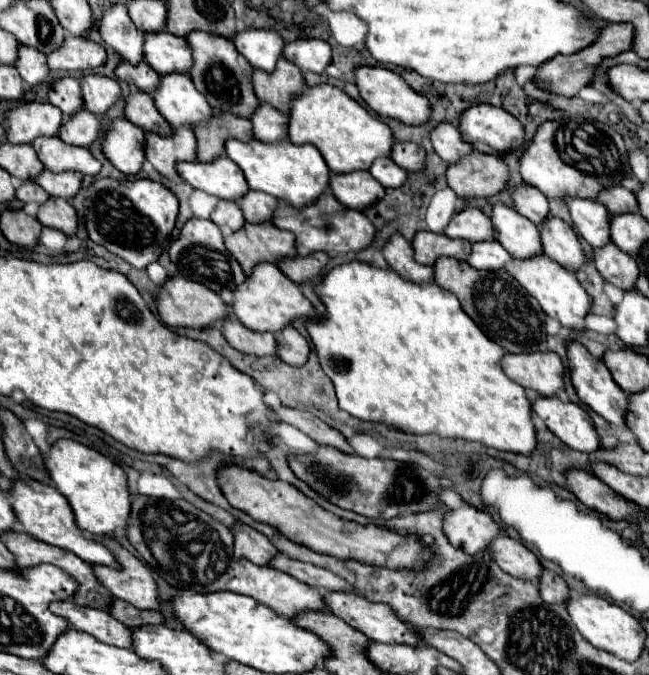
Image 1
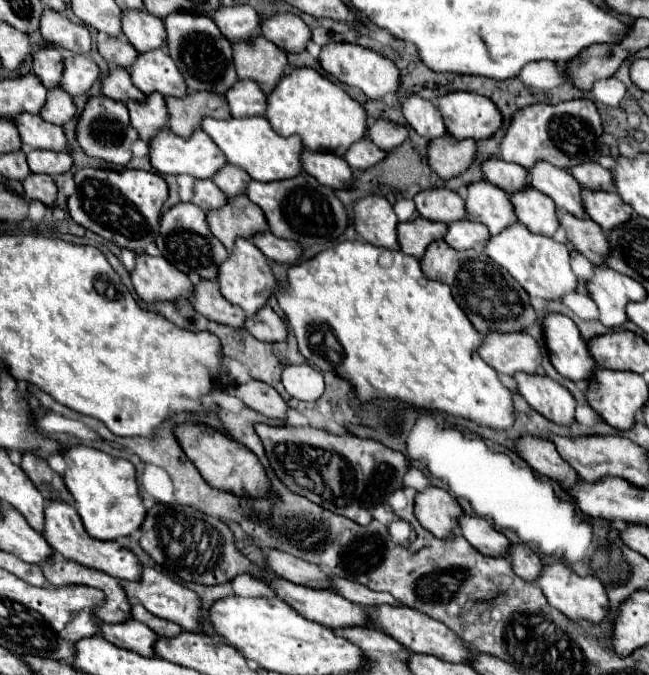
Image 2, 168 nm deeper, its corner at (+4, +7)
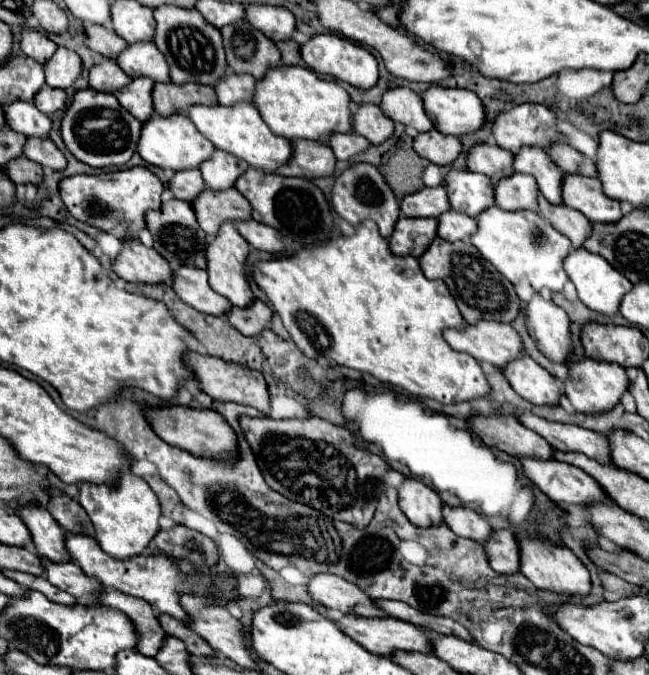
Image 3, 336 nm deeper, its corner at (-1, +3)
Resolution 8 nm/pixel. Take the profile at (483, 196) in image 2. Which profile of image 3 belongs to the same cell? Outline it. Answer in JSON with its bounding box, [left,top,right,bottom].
[444,171,496,217]

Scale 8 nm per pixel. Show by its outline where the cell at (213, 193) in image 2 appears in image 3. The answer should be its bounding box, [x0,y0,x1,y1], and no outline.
[170,169,206,203]

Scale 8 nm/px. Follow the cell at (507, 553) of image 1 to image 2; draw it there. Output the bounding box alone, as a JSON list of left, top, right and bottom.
[459,513,509,555]

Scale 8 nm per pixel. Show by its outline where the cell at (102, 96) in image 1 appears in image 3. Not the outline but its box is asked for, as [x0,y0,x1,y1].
[44,47,82,89]

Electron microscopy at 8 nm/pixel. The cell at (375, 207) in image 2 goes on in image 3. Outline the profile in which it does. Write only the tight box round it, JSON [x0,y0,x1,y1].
[332,163,400,239]

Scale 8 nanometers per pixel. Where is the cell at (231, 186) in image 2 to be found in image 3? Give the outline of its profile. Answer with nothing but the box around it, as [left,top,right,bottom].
[200,151,248,191]

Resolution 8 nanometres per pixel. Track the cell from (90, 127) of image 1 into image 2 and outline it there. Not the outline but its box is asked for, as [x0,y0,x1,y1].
[39,87,77,125]

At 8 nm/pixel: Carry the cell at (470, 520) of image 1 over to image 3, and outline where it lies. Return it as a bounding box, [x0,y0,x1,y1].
[398,479,444,527]

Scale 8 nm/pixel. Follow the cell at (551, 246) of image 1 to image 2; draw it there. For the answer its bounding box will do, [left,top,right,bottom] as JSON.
[509,185,559,237]

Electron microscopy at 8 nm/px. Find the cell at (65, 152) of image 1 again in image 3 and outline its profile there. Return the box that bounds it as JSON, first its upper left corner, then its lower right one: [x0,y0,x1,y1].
[2,103,52,139]

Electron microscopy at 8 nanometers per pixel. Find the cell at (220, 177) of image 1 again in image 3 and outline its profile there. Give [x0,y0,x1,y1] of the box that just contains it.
[138,115,216,171]

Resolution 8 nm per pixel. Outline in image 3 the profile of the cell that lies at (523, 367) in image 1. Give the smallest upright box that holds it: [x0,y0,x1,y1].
[444,323,524,369]

